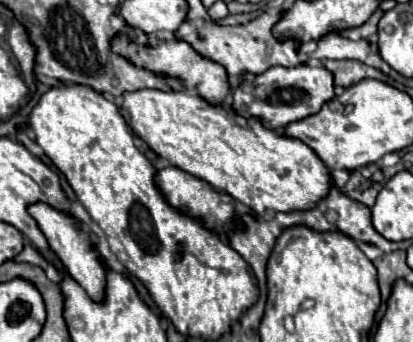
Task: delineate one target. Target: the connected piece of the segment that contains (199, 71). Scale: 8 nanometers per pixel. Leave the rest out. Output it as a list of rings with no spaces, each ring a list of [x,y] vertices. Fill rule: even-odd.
[[[121,31],[115,39],[113,39],[113,51],[125,55],[127,59],[131,59],[135,65],[141,65],[141,67],[147,67],[155,73],[163,73],[163,75],[169,75],[169,77],[175,77],[179,81],[183,81],[185,89],[195,89],[199,91],[199,95],[203,99],[207,99],[209,103],[213,105],[219,105],[225,95],[227,95],[227,89],[229,89],[229,81],[227,81],[227,73],[225,69],[219,65],[219,63],[213,63],[205,57],[201,57],[199,53],[193,51],[191,45],[187,45],[185,41],[161,41],[157,47],[143,47],[143,45],[137,45],[133,41],[129,41],[129,35],[125,31]]]

